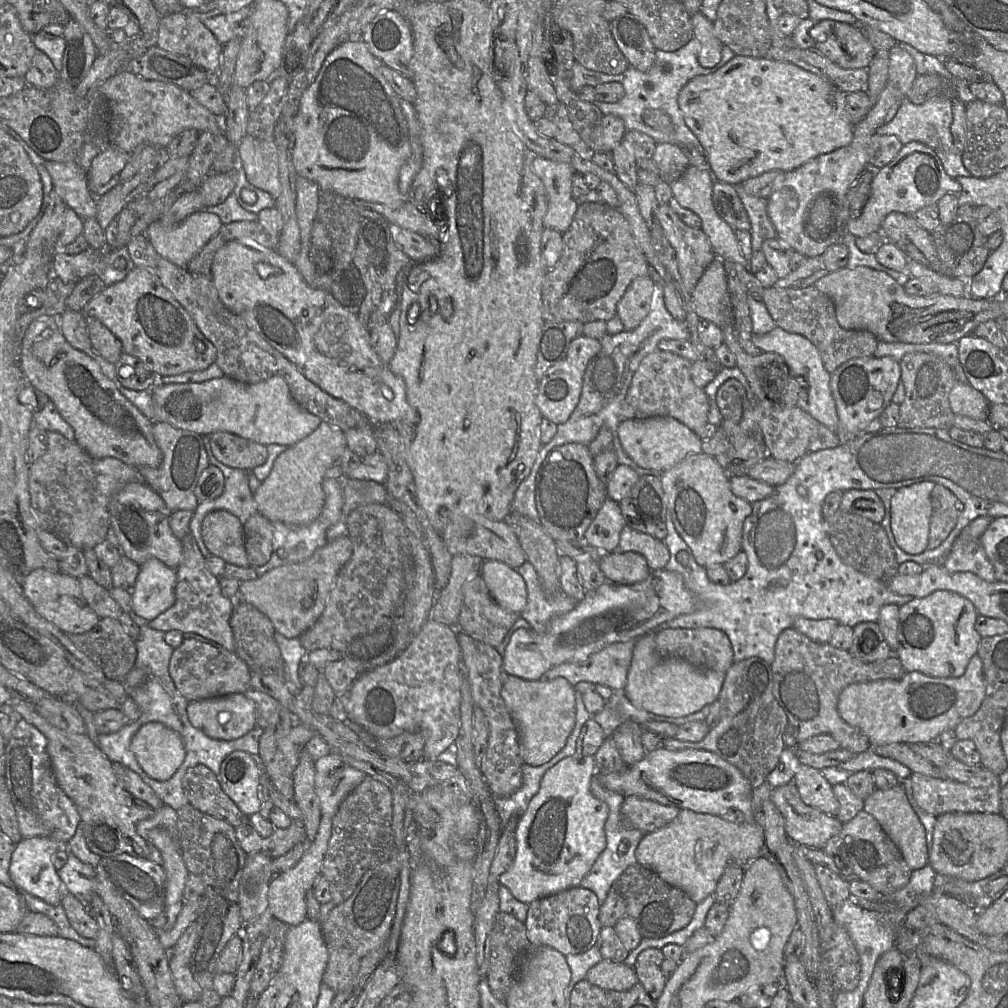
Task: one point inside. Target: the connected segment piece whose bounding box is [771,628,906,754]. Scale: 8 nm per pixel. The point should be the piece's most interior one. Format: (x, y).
(808, 677)

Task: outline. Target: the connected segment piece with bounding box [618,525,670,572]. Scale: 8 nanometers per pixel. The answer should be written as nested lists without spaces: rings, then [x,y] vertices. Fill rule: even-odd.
[[[627,525],[620,533],[618,551],[642,555],[651,572],[665,569],[670,559],[669,549],[663,541],[633,530]]]

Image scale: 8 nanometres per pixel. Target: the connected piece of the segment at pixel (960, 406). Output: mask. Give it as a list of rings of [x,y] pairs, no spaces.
[[[956,381],[948,398],[955,415],[976,420],[989,419],[990,403],[980,391],[973,388],[969,383]]]

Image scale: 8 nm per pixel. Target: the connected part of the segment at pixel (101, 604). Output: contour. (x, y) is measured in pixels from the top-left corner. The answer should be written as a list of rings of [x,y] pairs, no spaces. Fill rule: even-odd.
[[[89,574],[80,577],[78,581],[84,598],[98,617],[118,620],[123,610],[107,589],[98,585]]]

